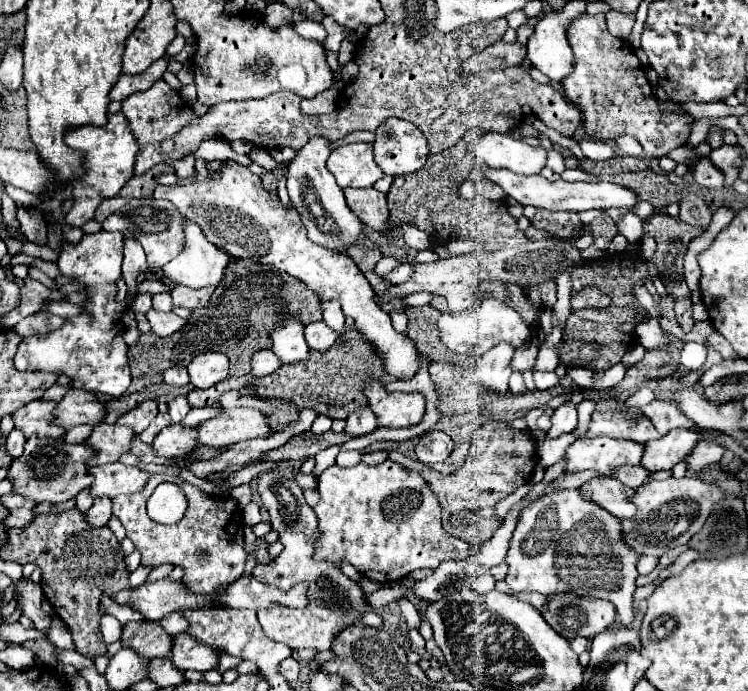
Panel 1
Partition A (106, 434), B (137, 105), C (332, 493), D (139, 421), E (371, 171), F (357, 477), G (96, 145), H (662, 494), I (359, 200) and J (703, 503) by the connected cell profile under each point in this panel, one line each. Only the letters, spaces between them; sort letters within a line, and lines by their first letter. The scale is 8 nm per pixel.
A
B
C F
D
E
G
H J
I

